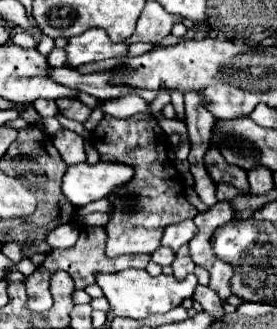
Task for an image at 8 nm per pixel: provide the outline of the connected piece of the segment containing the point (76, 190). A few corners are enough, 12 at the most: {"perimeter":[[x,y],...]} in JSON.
{"perimeter":[[118,162],[70,166],[62,194],[80,208],[104,198],[134,170]]}

